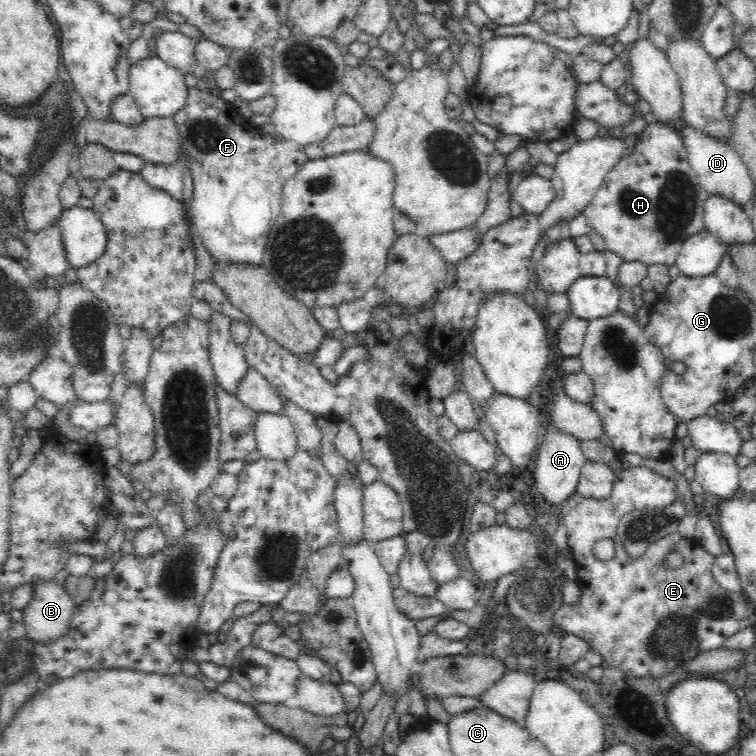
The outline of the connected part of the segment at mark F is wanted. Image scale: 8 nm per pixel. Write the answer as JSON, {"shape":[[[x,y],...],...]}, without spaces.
{"shape":[[[190,87],[184,108],[174,113],[171,119],[180,143],[177,160],[182,166],[189,168],[192,177],[193,224],[196,224],[208,253],[221,264],[232,261],[245,262],[252,266],[262,265],[267,234],[280,216],[284,183],[307,161],[306,155],[299,147],[263,133],[255,121],[238,116],[229,101],[212,91]]]}

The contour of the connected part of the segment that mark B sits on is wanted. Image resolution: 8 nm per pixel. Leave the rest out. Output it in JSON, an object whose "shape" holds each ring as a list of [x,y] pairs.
{"shape":[[[54,579],[36,580],[32,587],[32,601],[23,608],[26,637],[35,644],[48,644],[68,634],[75,604]]]}

